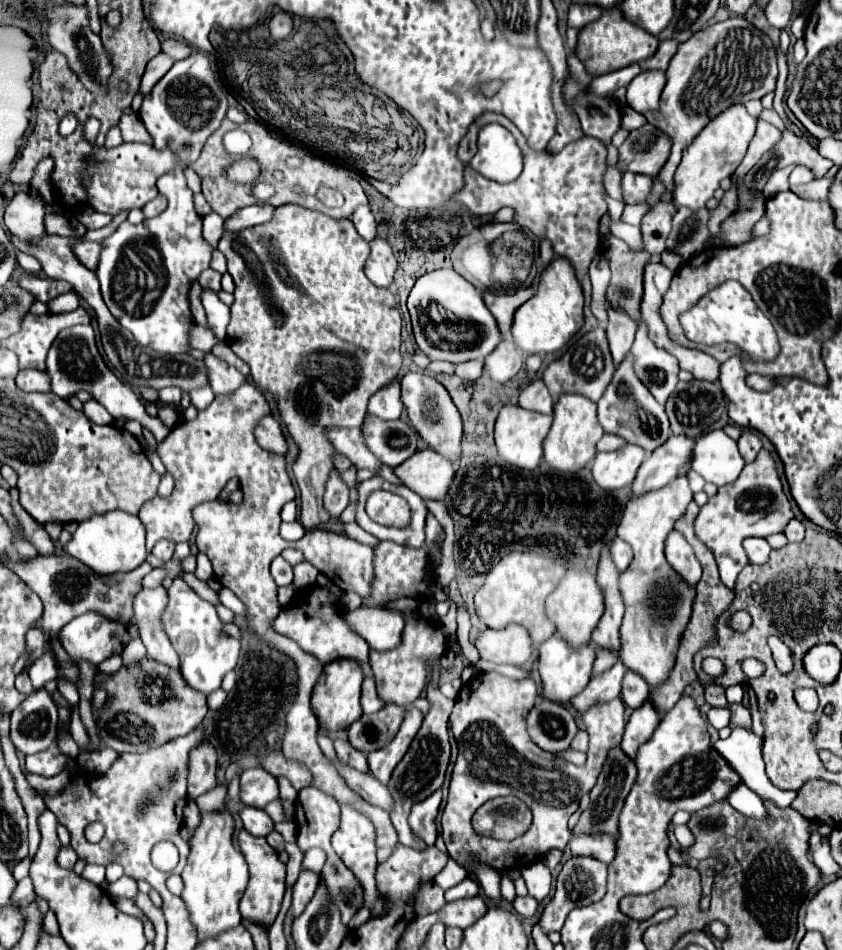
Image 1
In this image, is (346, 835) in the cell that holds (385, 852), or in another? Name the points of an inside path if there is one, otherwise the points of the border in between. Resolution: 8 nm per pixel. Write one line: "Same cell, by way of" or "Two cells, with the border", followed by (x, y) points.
Two cells, with the border (356, 804), (357, 808), (359, 808), (361, 812), (369, 816), (369, 818), (372, 820), (372, 823), (374, 823), (374, 825), (376, 826), (377, 862)

